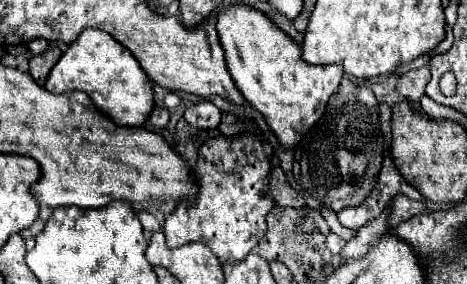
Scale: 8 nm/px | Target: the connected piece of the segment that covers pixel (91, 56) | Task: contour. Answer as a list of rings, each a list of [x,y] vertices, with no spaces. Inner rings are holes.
[[[86,28],[52,68],[44,88],[54,94],[82,90],[120,126],[144,126],[154,110],[154,88],[138,60],[108,32]]]

